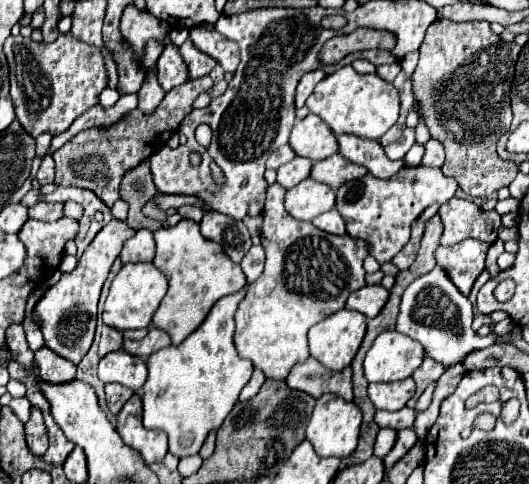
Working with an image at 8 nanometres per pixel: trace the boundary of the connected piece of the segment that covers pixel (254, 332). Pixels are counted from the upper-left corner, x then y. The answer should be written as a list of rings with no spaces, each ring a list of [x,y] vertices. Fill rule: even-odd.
[[[275,182],[267,188],[267,200],[263,208],[265,222],[261,230],[261,244],[267,254],[265,270],[257,278],[257,282],[249,286],[245,298],[239,302],[239,308],[235,312],[237,328],[233,336],[239,356],[251,360],[253,366],[261,370],[267,378],[277,378],[277,380],[285,380],[285,374],[289,374],[289,370],[297,362],[305,360],[305,356],[309,356],[309,348],[307,348],[309,328],[321,322],[325,316],[343,310],[347,296],[365,286],[363,258],[369,254],[367,242],[349,238],[347,234],[333,236],[329,232],[317,230],[311,222],[299,222],[293,216],[289,216],[287,210],[283,208],[283,196],[285,196],[285,188],[281,184]]]

